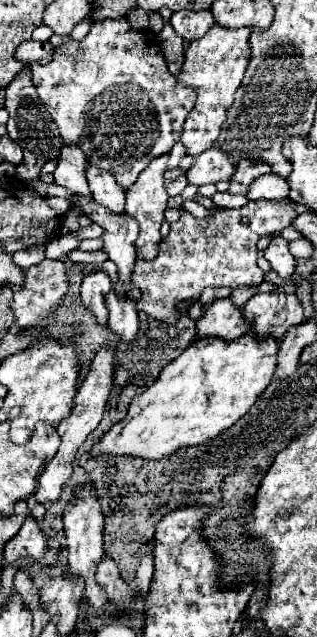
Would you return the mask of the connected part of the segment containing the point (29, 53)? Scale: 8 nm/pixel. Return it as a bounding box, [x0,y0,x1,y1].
[16,40,54,64]

